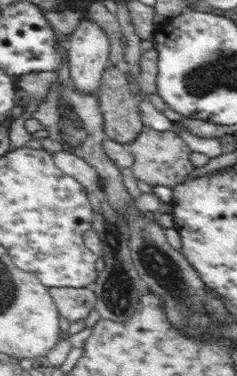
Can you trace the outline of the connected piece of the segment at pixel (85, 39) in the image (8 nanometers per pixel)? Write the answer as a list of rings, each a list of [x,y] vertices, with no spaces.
[[[83,18],[69,34],[70,80],[82,93],[97,94],[103,72],[112,66],[109,39],[98,23]]]

